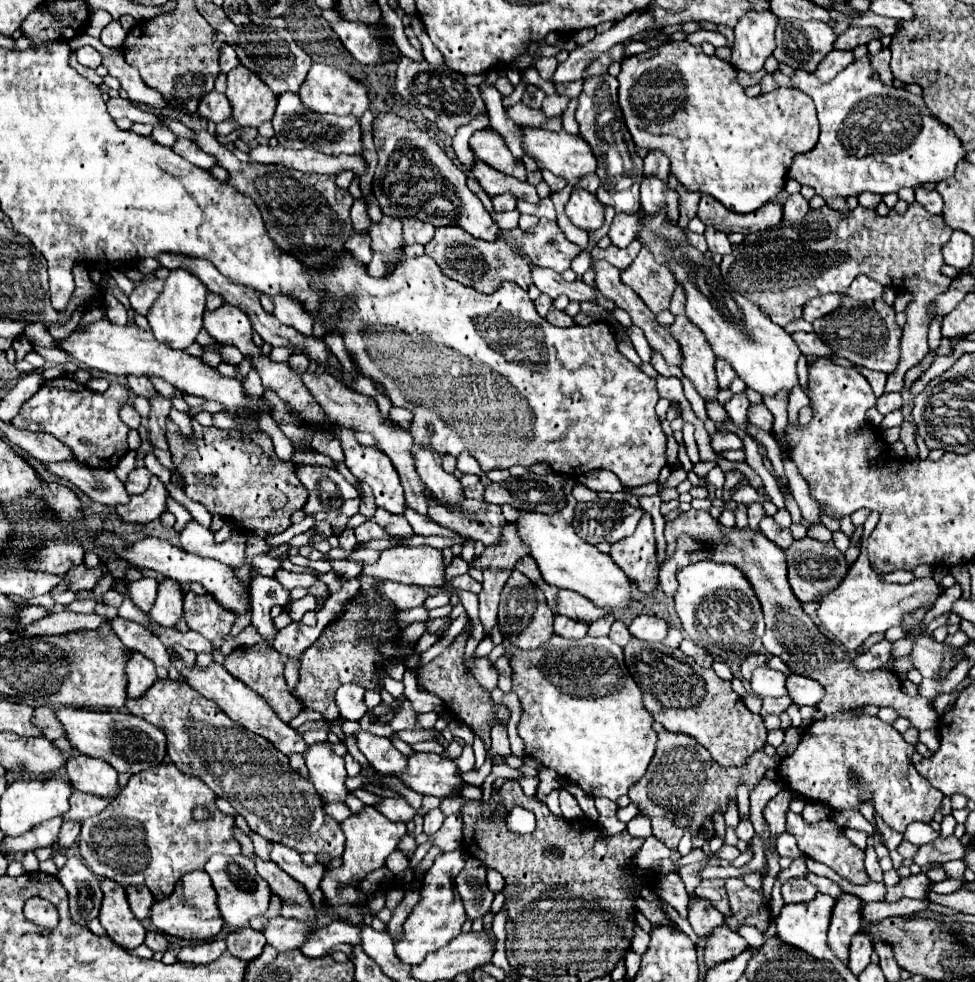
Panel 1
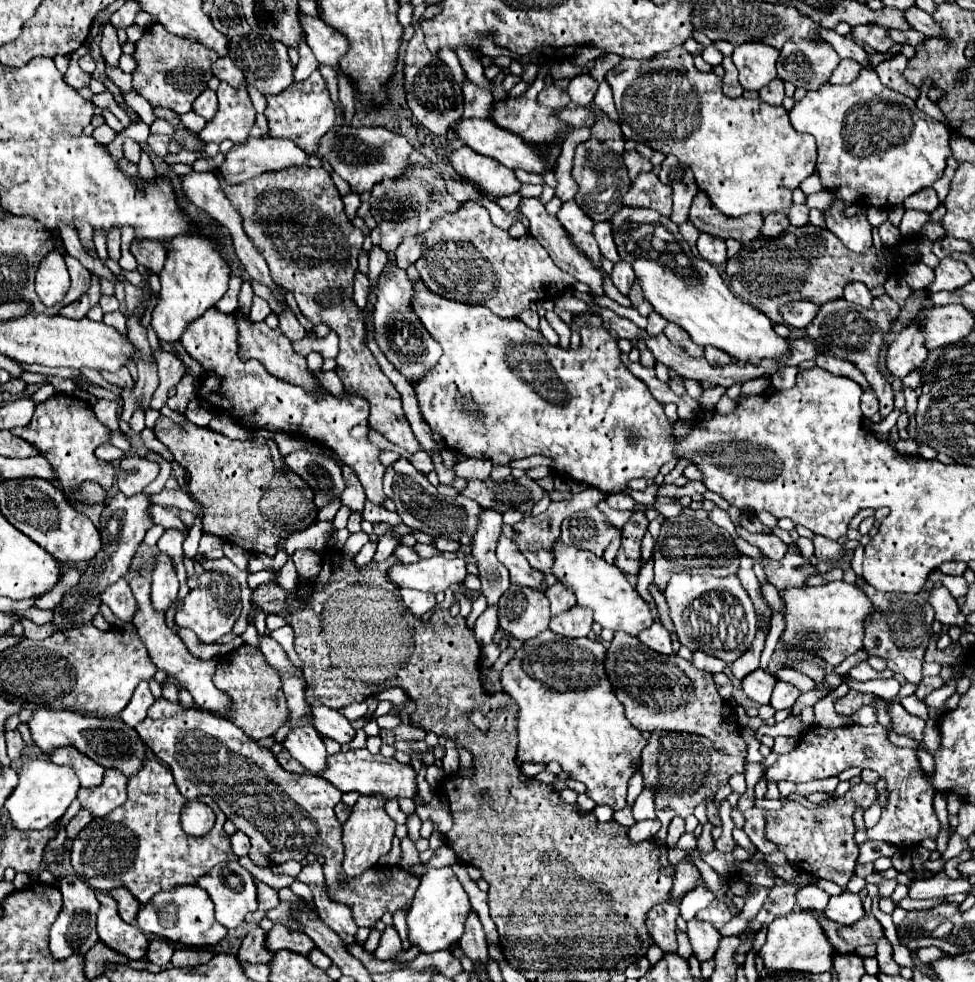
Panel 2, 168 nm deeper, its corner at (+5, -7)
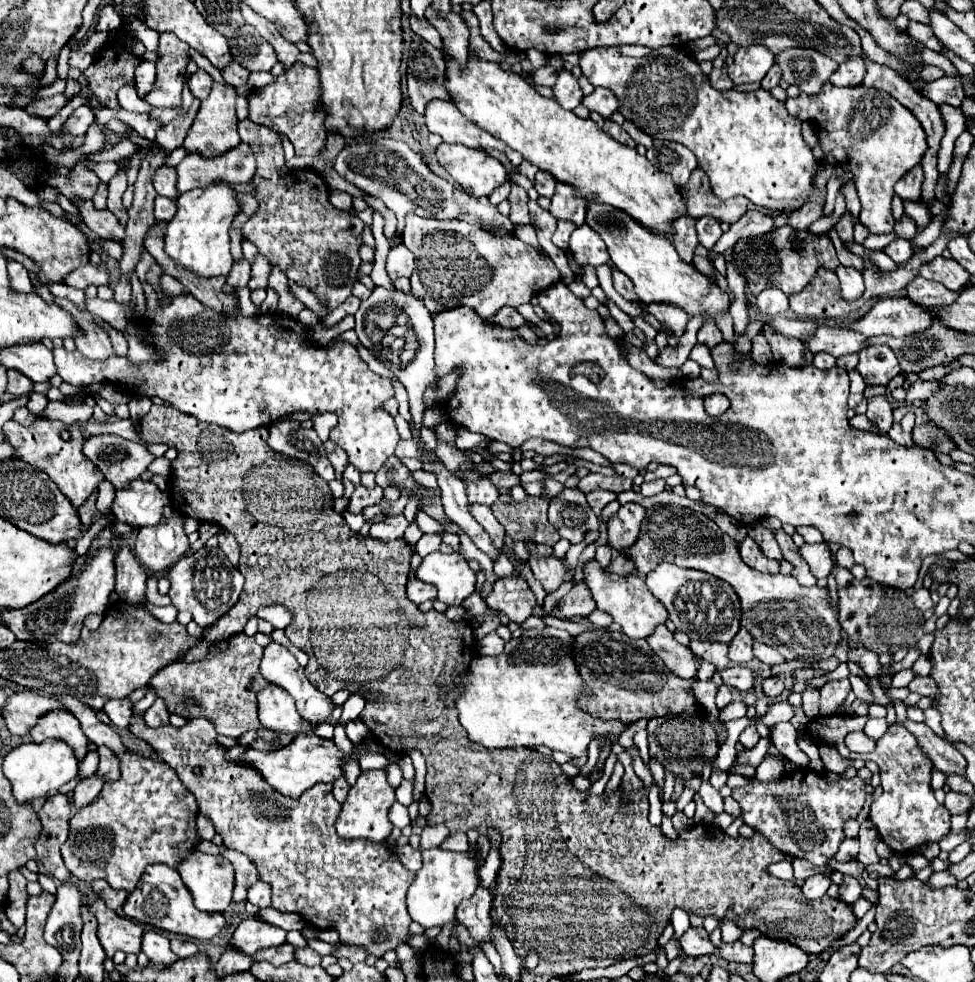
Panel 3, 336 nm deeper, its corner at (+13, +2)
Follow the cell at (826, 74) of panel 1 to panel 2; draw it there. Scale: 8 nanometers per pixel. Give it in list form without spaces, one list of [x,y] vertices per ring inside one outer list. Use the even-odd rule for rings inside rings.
[[[843,59],[839,63],[839,67],[833,71],[829,83],[839,83],[839,85],[847,85],[847,83],[853,83],[861,73],[861,67],[859,63],[855,63],[855,59]]]

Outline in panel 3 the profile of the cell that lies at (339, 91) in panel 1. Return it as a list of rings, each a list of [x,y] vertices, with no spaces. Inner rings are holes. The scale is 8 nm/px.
[[[295,62],[295,66],[291,66],[291,70],[287,70],[285,74],[277,76],[273,84],[253,90],[247,96],[247,100],[249,100],[249,118],[255,124],[285,134],[295,146],[297,156],[311,156],[313,166],[319,172],[325,170],[325,164],[321,160],[321,148],[325,146],[327,140],[327,128],[325,128],[325,110],[321,108],[319,72],[315,68]]]

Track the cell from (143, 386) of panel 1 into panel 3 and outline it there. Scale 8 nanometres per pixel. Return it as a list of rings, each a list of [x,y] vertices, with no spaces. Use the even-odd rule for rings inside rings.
[[[57,298],[57,304],[61,308],[65,308],[65,310],[69,310],[73,314],[73,318],[77,320],[77,324],[81,326],[81,330],[83,330],[83,334],[75,338],[77,350],[81,354],[85,354],[91,360],[103,360],[103,358],[109,358],[109,354],[113,354],[113,346],[111,346],[109,336],[95,324],[91,314],[79,312],[77,306],[73,302],[69,302],[69,300]]]

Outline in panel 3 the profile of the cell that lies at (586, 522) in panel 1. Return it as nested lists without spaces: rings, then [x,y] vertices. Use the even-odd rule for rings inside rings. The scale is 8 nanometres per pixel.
[[[565,488],[549,504],[549,522],[561,538],[571,544],[583,542],[587,532],[599,530],[599,522],[589,504],[579,504],[579,490]]]

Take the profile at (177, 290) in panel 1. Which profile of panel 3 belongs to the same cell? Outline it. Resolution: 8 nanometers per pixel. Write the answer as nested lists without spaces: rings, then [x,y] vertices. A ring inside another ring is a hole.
[[[229,184],[195,188],[181,194],[177,198],[177,212],[165,228],[165,252],[173,258],[173,262],[201,278],[227,276],[233,266],[229,252],[229,226],[239,210],[235,190],[231,190]]]

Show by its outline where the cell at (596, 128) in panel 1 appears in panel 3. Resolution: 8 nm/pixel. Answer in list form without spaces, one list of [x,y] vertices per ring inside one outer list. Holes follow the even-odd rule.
[[[559,182],[555,196],[551,198],[549,212],[559,220],[571,220],[577,226],[581,226],[585,222],[585,216],[587,216],[587,200],[577,198],[573,186]]]

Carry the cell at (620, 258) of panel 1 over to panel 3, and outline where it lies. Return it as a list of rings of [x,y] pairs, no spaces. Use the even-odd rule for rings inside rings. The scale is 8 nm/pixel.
[[[613,270],[613,286],[615,290],[625,298],[625,300],[637,300],[635,292],[633,292],[633,286],[631,286],[631,280],[627,276],[623,276],[621,270]]]

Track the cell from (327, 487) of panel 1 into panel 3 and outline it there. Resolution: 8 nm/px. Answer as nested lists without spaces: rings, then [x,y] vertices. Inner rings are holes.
[[[283,420],[271,426],[269,432],[271,450],[307,462],[315,470],[315,474],[327,482],[335,478],[335,470],[331,462],[327,462],[327,452],[323,450],[323,442],[315,434],[315,430],[303,430],[299,422]]]

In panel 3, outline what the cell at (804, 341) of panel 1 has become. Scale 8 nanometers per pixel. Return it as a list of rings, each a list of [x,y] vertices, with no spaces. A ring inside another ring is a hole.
[[[817,352],[817,354],[813,356],[813,364],[815,364],[817,368],[821,368],[821,370],[827,370],[827,368],[833,368],[833,366],[837,364],[837,358],[831,356],[831,354],[827,354],[827,352]]]

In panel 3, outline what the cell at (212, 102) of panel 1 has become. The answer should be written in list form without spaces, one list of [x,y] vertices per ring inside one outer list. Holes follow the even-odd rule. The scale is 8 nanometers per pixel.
[[[197,70],[197,72],[189,78],[189,82],[187,82],[191,94],[193,94],[197,100],[209,98],[211,84],[213,84],[213,80],[211,80],[211,76],[209,76],[205,70]]]

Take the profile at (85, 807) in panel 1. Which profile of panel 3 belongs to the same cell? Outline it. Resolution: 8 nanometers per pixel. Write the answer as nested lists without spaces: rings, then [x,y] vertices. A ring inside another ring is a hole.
[[[99,746],[97,754],[99,754],[97,774],[103,778],[103,782],[115,782],[119,778],[119,760],[117,760],[117,756],[107,746]]]

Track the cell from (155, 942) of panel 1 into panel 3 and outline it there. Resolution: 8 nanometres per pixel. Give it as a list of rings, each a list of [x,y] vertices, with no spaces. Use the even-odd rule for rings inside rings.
[[[155,930],[143,934],[143,952],[147,954],[149,962],[157,966],[169,966],[177,960],[177,956],[169,948],[169,938]]]

